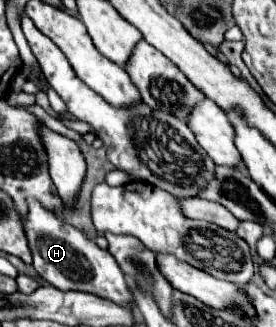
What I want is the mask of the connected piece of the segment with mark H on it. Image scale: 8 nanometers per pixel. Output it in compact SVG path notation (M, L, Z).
M35 200L29 202L29 214L23 218L23 224L33 252L33 268L43 280L59 290L81 290L99 298L109 298L119 306L135 308L133 292L127 286L115 258L107 250L101 250L93 240L85 238L77 228L63 222L59 216L43 210L43 206Z

